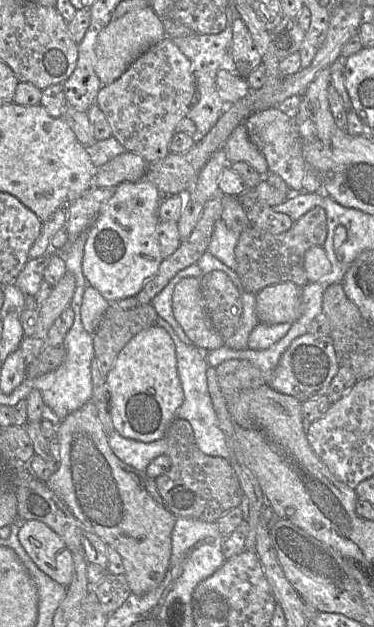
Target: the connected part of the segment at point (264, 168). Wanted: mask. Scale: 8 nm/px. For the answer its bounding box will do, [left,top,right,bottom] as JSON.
[223,123,268,177]

